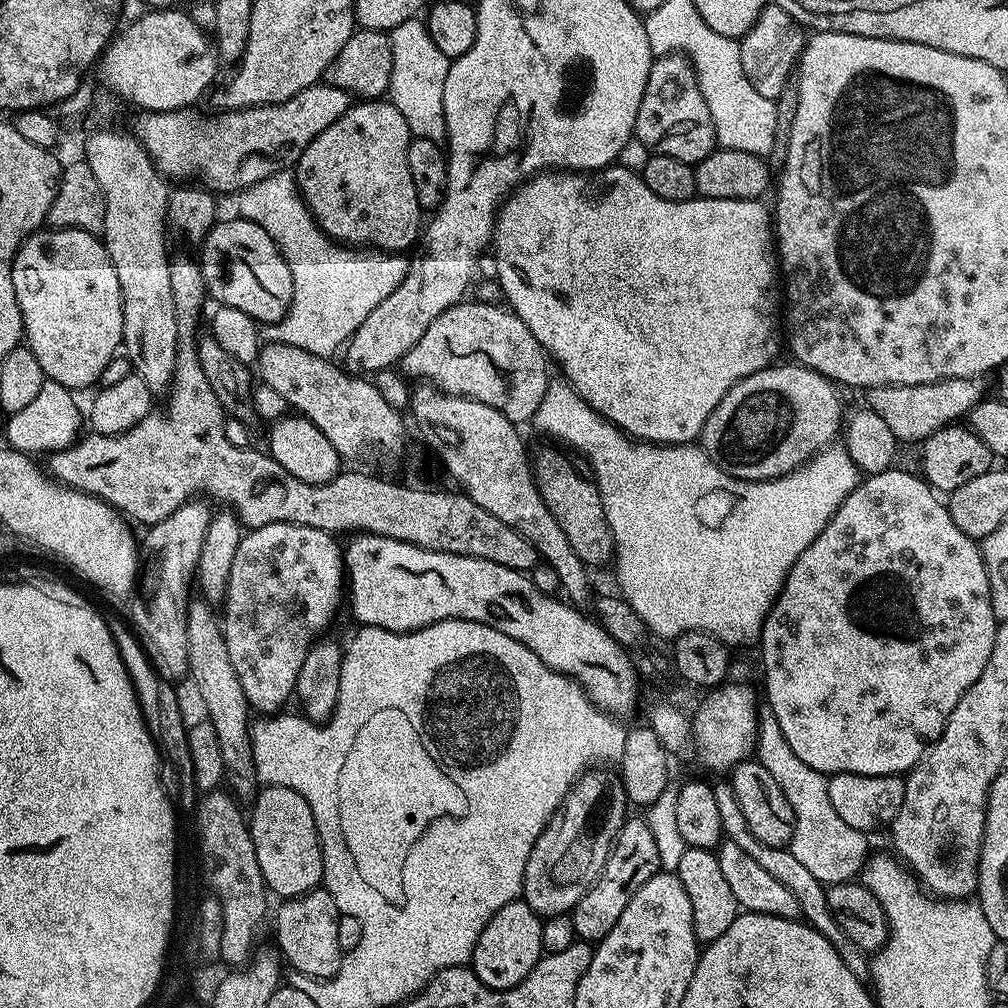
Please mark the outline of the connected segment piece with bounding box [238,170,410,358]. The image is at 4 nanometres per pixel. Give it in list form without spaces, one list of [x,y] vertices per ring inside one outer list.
[[[285,170],[270,174],[270,178],[262,178],[262,182],[254,182],[254,186],[244,189],[239,193],[239,215],[245,220],[254,222],[270,234],[272,241],[278,246],[282,258],[286,258],[286,266],[290,266],[290,278],[294,278],[294,294],[288,307],[288,315],[283,316],[276,324],[269,324],[263,329],[262,336],[265,341],[296,346],[315,356],[332,358],[347,345],[349,338],[366,322],[370,310],[382,302],[382,298],[390,298],[394,290],[406,278],[409,257],[404,254],[393,254],[379,250],[357,250],[352,246],[345,246],[332,237],[327,236],[316,225],[312,216],[300,196],[300,187],[296,185],[296,177],[291,171]]]

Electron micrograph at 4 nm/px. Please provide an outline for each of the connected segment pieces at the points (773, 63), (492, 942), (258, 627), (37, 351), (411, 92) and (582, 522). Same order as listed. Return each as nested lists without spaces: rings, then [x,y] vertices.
[[[774,2],[765,3],[764,9],[758,14],[754,26],[738,41],[742,70],[746,78],[750,78],[750,86],[762,94],[762,98],[776,100],[778,94],[793,79],[794,71],[800,62],[800,54],[804,51],[806,32],[798,21],[790,18],[782,6]]]
[[[517,898],[502,906],[490,922],[486,922],[482,934],[478,934],[470,967],[486,986],[513,988],[530,974],[530,970],[534,970],[543,952],[541,917],[523,898]]]
[[[271,524],[261,528],[253,528],[245,531],[238,542],[238,551],[234,553],[234,562],[230,566],[230,578],[226,586],[226,594],[222,601],[224,616],[222,615],[222,627],[224,630],[224,641],[226,651],[230,653],[230,663],[234,666],[234,674],[238,674],[238,682],[242,682],[242,694],[246,694],[248,707],[256,714],[276,714],[289,699],[293,699],[298,682],[298,670],[302,670],[302,662],[306,662],[306,654],[317,640],[325,635],[324,628],[332,624],[340,603],[346,600],[346,569],[344,567],[344,553],[342,544],[331,532],[323,532],[317,528],[311,528],[305,524]]]
[[[53,228],[48,232],[37,230],[25,238],[23,244],[16,251],[16,257],[12,263],[12,281],[14,282],[14,294],[18,298],[18,306],[24,323],[24,334],[26,347],[32,351],[34,358],[38,358],[38,366],[42,366],[45,377],[62,386],[77,390],[77,388],[88,388],[99,381],[102,370],[112,361],[113,356],[121,351],[124,335],[122,334],[122,294],[118,286],[118,273],[114,271],[114,262],[110,262],[110,254],[104,249],[104,241],[99,235],[83,232],[77,228]]]
[[[416,17],[400,23],[389,33],[391,42],[391,84],[388,100],[404,118],[413,139],[443,143],[447,139],[444,116],[446,74],[450,58],[430,38],[427,23]]]
[[[556,452],[541,454],[540,461],[535,461],[534,475],[550,514],[554,514],[554,522],[562,526],[562,534],[566,534],[570,546],[574,546],[574,554],[578,554],[578,558],[582,558],[582,562],[592,570],[602,567],[603,564],[611,565],[616,555],[616,547],[612,531],[606,522],[606,510],[600,497],[600,489],[595,483],[587,475],[579,476],[572,469],[571,462],[563,460]]]

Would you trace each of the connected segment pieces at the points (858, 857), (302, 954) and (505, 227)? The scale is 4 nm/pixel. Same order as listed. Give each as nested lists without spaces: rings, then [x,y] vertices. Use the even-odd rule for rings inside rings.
[[[766,702],[757,709],[759,714],[759,734],[756,736],[755,757],[770,771],[778,786],[782,787],[786,800],[794,811],[795,829],[791,834],[788,849],[801,862],[812,876],[825,886],[853,881],[867,860],[869,837],[867,833],[849,826],[831,805],[828,779],[825,773],[807,766],[794,750],[779,727],[778,718]]]
[[[321,886],[311,892],[283,901],[276,912],[275,947],[292,972],[328,980],[340,968],[342,953],[338,946],[338,922],[341,913],[328,889]]]
[[[609,166],[598,172],[589,173],[549,170],[540,173],[539,176],[532,177],[530,180],[525,180],[513,195],[507,197],[506,203],[499,209],[496,218],[496,230],[491,242],[494,252],[496,248],[496,275],[494,276],[498,281],[503,299],[505,301],[508,299],[506,304],[510,311],[518,318],[522,318],[522,322],[526,322],[530,334],[534,334],[534,338],[538,338],[538,342],[544,347],[545,353],[554,361],[555,367],[557,364],[564,371],[561,372],[563,379],[571,384],[572,389],[594,411],[602,414],[602,418],[609,420],[632,439],[646,444],[691,444],[699,441],[700,432],[706,426],[706,418],[710,418],[714,406],[718,406],[718,402],[722,402],[722,398],[726,396],[728,391],[742,378],[769,367],[777,359],[775,356],[780,352],[780,344],[782,348],[782,328],[781,325],[780,328],[776,325],[776,308],[778,312],[778,305],[781,303],[782,296],[778,291],[778,253],[774,243],[774,220],[769,209],[767,212],[762,205],[760,200],[727,200],[726,198],[710,198],[709,200],[693,198],[682,202],[670,202],[666,198],[658,198],[658,194],[654,194],[654,190],[650,190],[650,186],[646,186],[644,177],[639,171],[632,171],[621,166]]]

